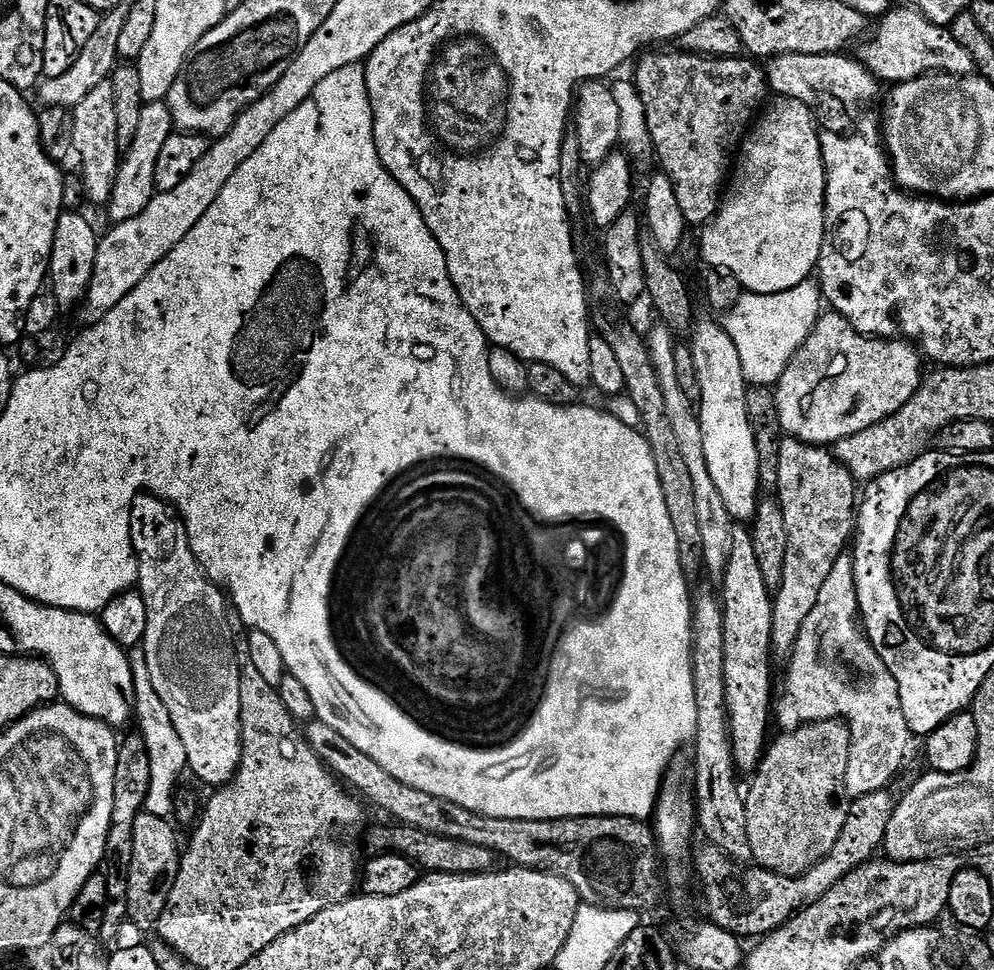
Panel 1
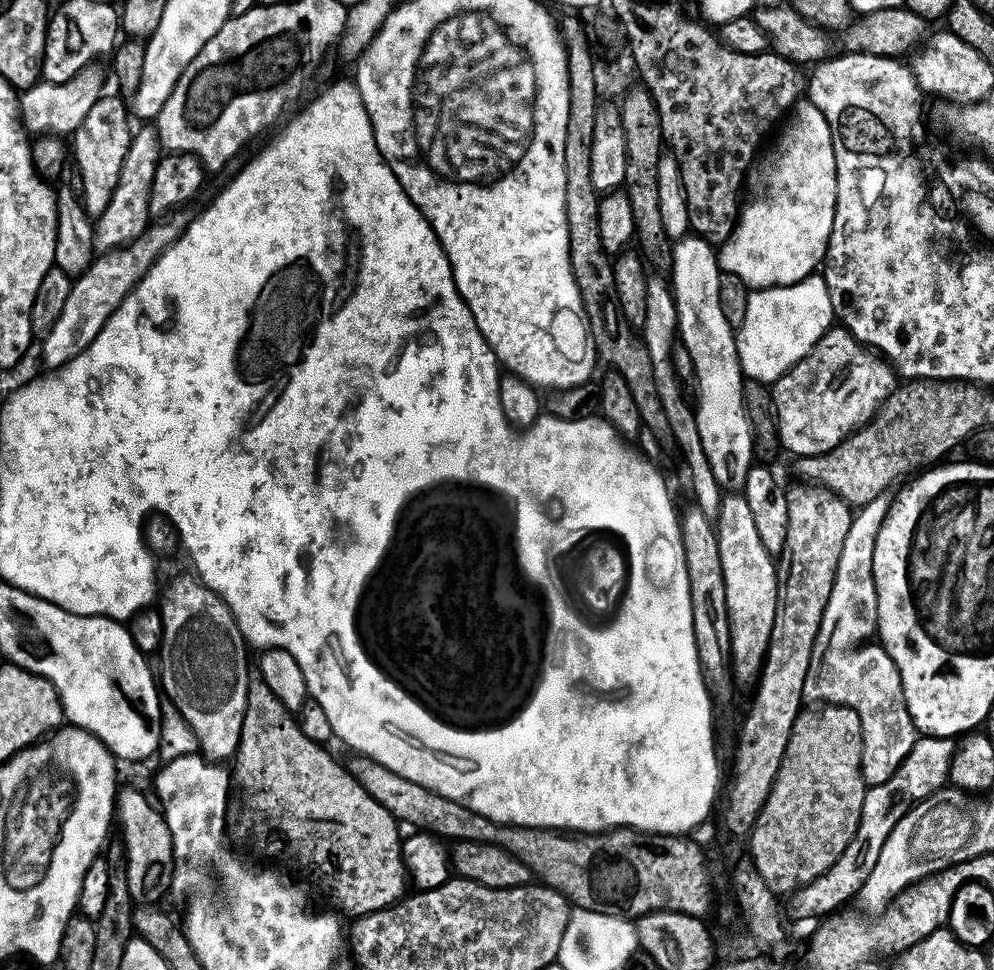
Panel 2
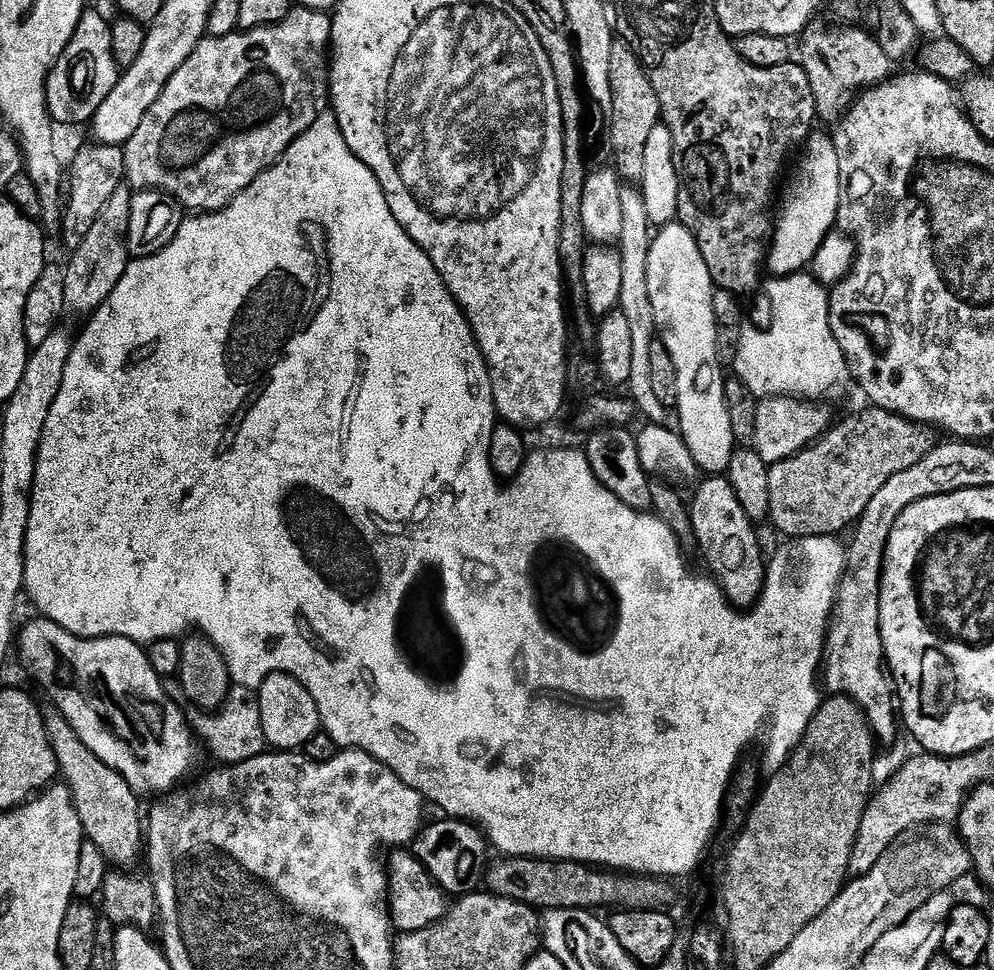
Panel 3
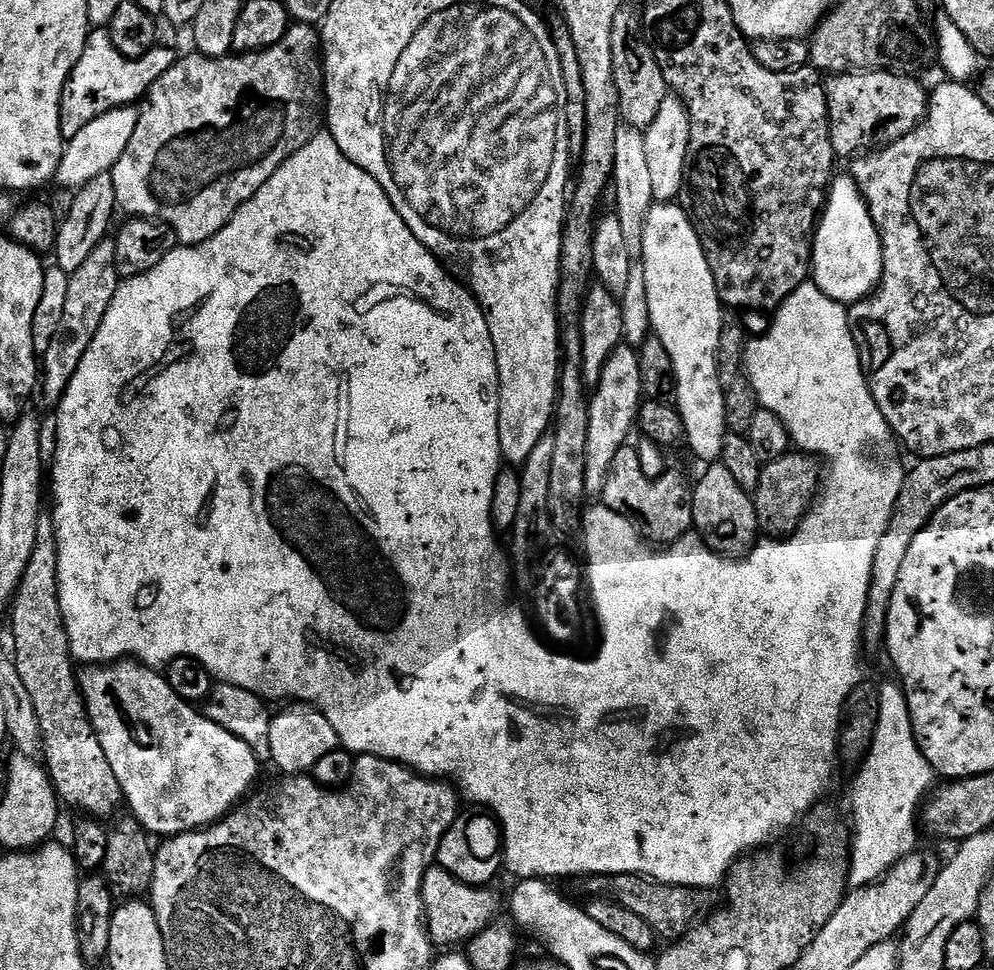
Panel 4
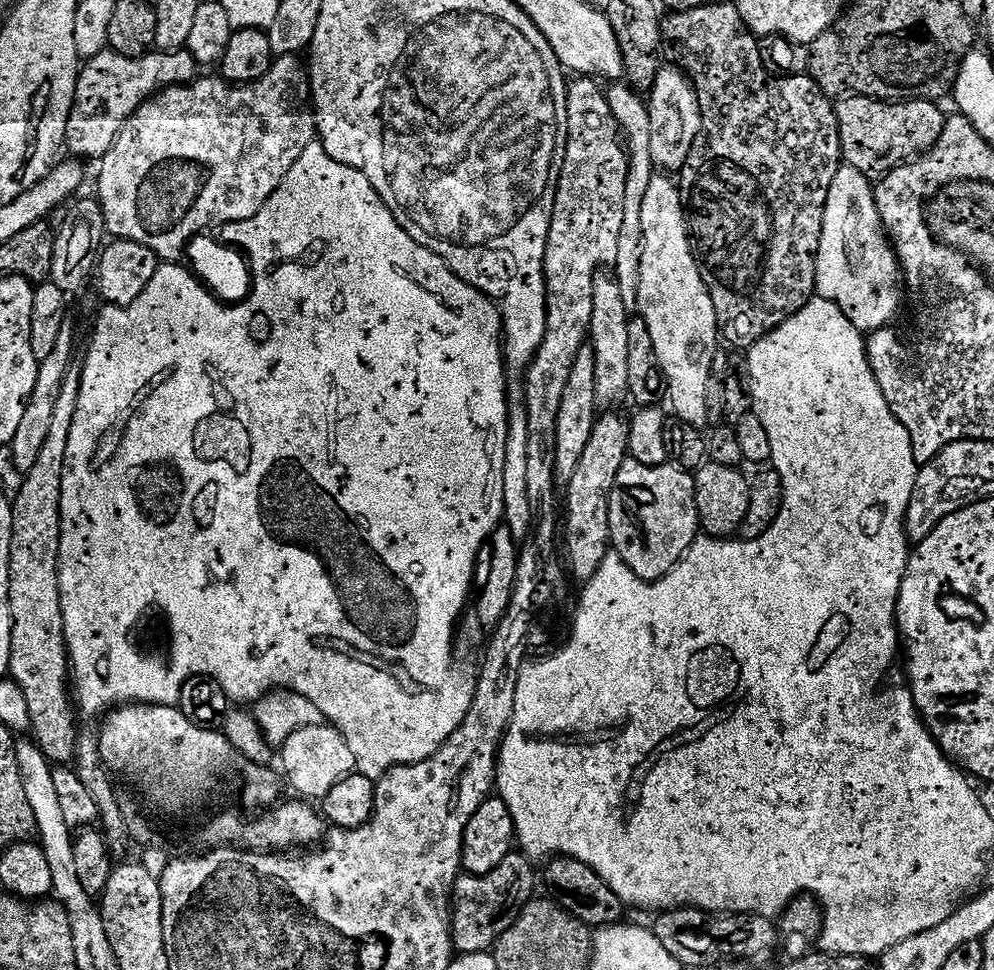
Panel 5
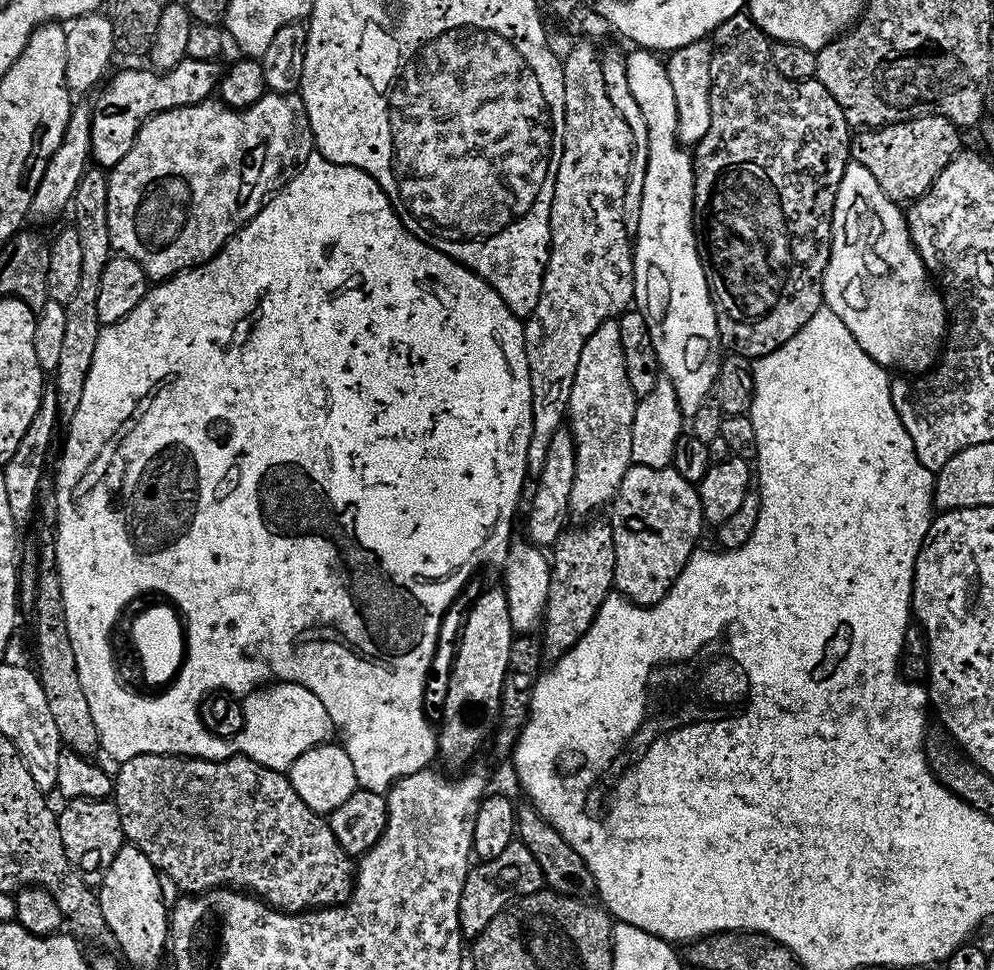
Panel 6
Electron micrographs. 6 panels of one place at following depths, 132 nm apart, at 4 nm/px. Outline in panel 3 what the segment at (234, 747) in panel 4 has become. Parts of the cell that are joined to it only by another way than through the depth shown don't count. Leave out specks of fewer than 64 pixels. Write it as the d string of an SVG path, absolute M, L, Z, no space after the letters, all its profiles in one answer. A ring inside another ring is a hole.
M47 618L35 619L36 620L30 621L21 632L19 629L18 652L20 648L20 656L28 663L29 670L36 675L37 682L40 683L42 687L48 688L49 694L52 695L52 700L56 703L55 711L68 719L70 726L78 734L78 738L82 738L82 742L85 746L106 766L110 766L115 772L122 774L122 778L126 778L126 782L141 797L147 798L147 796L156 796L155 798L160 798L165 794L171 793L177 786L180 786L175 786L175 784L183 782L184 775L191 770L192 763L196 760L196 744L198 745L198 740L193 733L191 724L189 724L186 719L185 709L180 709L179 706L168 697L168 692L164 689L165 681L154 670L154 666L149 660L149 653L130 638L103 636L102 638L94 638L93 640L83 640L80 636L70 634L62 626L52 620Z

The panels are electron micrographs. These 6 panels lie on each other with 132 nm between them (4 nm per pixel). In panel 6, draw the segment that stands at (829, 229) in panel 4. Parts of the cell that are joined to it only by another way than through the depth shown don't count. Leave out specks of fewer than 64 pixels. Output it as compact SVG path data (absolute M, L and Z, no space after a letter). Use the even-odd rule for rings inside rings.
M849 163L836 195L836 209L832 219L832 257L824 275L824 303L830 311L846 322L846 330L854 334L858 346L889 370L897 368L900 374L927 374L936 367L946 348L950 317L944 297L938 291L933 277L908 229L901 205L891 200L878 186L878 178L866 166Z

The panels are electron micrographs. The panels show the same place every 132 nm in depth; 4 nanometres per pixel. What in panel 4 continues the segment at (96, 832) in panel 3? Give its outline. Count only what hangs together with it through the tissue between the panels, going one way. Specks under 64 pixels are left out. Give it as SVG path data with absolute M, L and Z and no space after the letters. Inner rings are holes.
M41 515L37 522L36 541L30 560L26 562L25 573L10 601L12 608L12 644L10 652L18 666L18 674L26 686L27 693L34 701L34 714L38 714L40 727L40 742L42 745L43 767L52 785L56 787L56 794L65 805L77 808L80 814L88 818L115 817L120 804L125 803L124 792L120 789L118 778L114 770L110 770L110 762L106 762L106 750L102 750L102 742L98 742L94 726L88 717L88 705L84 703L84 695L80 693L80 682L77 669L74 667L72 649L68 647L68 631L64 629L64 619L60 609L60 595L58 594L58 546L56 545L56 526L53 517Z

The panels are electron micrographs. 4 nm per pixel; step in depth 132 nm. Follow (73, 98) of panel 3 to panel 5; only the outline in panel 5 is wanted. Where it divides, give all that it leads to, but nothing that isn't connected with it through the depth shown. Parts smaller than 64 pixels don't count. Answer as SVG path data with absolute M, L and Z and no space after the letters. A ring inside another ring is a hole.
M105 50L91 57L81 67L76 83L74 106L64 135L67 151L72 151L69 153L76 158L89 156L93 162L99 161L112 149L126 122L143 106L144 101L151 100L163 89L192 83L197 79L196 71L196 60L187 50L153 50L138 58Z

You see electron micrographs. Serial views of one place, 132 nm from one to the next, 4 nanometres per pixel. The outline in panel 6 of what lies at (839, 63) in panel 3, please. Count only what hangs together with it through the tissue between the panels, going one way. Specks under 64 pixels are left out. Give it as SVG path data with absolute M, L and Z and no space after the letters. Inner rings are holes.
M919 116L917 120L908 120L905 124L891 124L885 128L860 130L855 133L852 142L852 160L855 163L866 166L874 178L878 178L878 186L897 202L915 202L922 199L928 191L938 182L942 170L950 166L950 162L961 155L960 148L961 129L951 124L945 116Z

